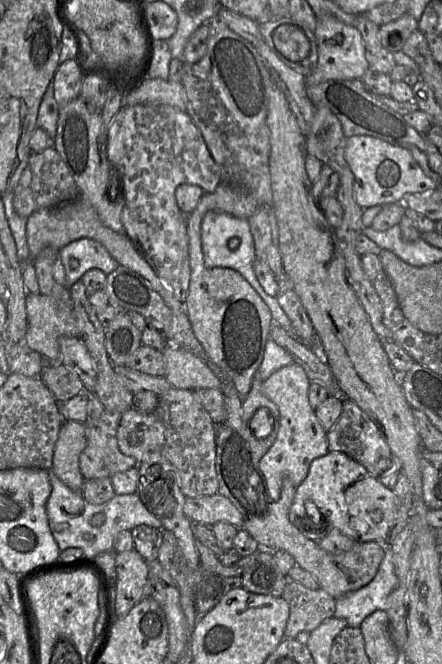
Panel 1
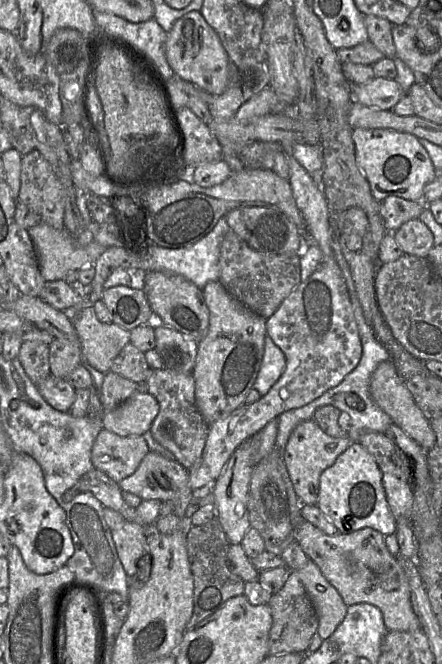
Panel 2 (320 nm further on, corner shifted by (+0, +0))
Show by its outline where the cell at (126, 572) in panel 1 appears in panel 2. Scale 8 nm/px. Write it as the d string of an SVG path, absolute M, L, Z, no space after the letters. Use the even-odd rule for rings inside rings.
M125 521L122 527L111 532L126 574L129 577L135 576L141 564L145 570L147 563L142 561L142 557L149 554L147 528L138 523Z

